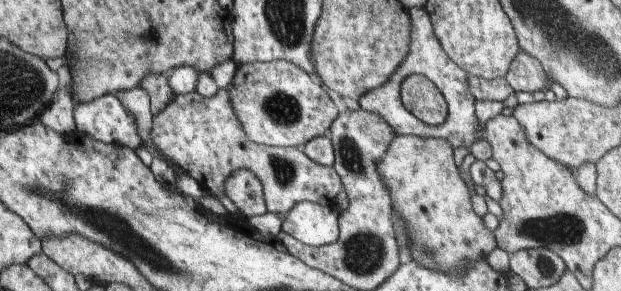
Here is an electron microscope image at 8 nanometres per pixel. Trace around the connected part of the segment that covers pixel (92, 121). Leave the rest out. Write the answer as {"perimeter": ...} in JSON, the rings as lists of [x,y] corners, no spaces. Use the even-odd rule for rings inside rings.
{"perimeter":[[[105,94],[86,103],[73,103],[72,114],[76,129],[75,133],[86,135],[93,141],[125,146],[132,150],[141,143],[133,117],[127,113],[127,109],[123,109],[119,105],[119,101],[115,99],[114,95]]]}

